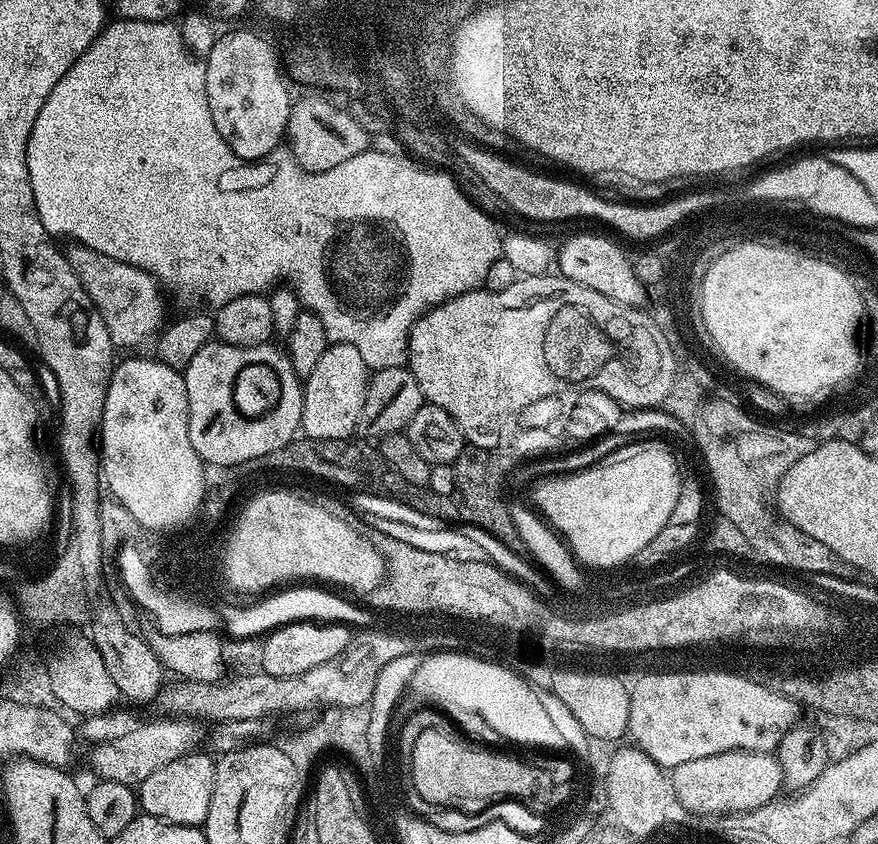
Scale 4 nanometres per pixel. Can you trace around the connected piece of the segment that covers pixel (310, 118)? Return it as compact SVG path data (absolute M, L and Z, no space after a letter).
M300 96L291 101L288 109L288 125L286 127L286 148L290 153L291 159L305 172L325 172L338 166L342 162L346 162L346 158L350 158L354 154L362 154L368 151L364 147L364 134L360 132L353 124L353 117L347 111L339 112L334 105L328 100L323 100L320 96Z

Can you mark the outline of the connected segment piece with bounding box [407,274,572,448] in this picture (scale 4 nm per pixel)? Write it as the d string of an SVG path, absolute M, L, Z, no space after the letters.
M559 274L547 276L526 276L518 278L514 286L506 286L506 290L489 292L473 290L441 304L439 308L427 313L417 320L408 339L407 367L414 374L418 386L422 390L425 401L434 406L442 406L454 422L469 432L472 446L479 448L485 444L481 432L495 430L506 424L511 413L521 410L522 406L546 398L546 388L538 388L542 378L534 378L534 374L542 376L538 346L542 340L542 330L552 316L558 294L568 288L572 281Z

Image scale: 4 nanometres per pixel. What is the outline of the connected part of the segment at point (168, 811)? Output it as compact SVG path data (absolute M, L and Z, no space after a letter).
M185 751L172 762L166 762L150 778L138 785L138 808L143 815L157 816L169 824L203 825L210 810L210 794L214 794L216 760L207 751Z

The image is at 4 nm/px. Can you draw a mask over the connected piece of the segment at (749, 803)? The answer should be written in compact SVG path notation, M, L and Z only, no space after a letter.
M723 752L710 758L694 758L694 762L682 762L671 769L670 777L673 782L674 794L684 807L685 813L696 816L728 816L731 812L745 814L756 811L775 801L782 792L782 773L779 759L767 752Z

